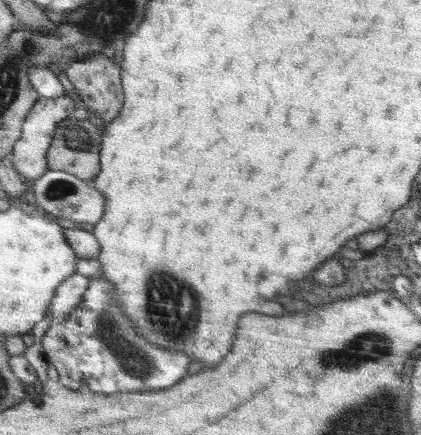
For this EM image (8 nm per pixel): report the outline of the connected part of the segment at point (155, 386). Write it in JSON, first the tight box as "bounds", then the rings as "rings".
{"bounds":[44,279,192,395],"rings":[[[94,279],[84,302],[70,314],[70,318],[62,324],[53,323],[44,336],[45,356],[47,361],[59,371],[60,381],[74,390],[82,390],[84,386],[88,386],[90,390],[106,395],[160,391],[180,384],[188,374],[192,358],[184,356],[182,352],[174,354],[170,350],[164,350],[144,340],[136,332],[136,326],[132,326],[132,320],[128,320],[128,312],[124,312],[114,300],[114,293],[116,293],[116,286],[110,280]]]}

